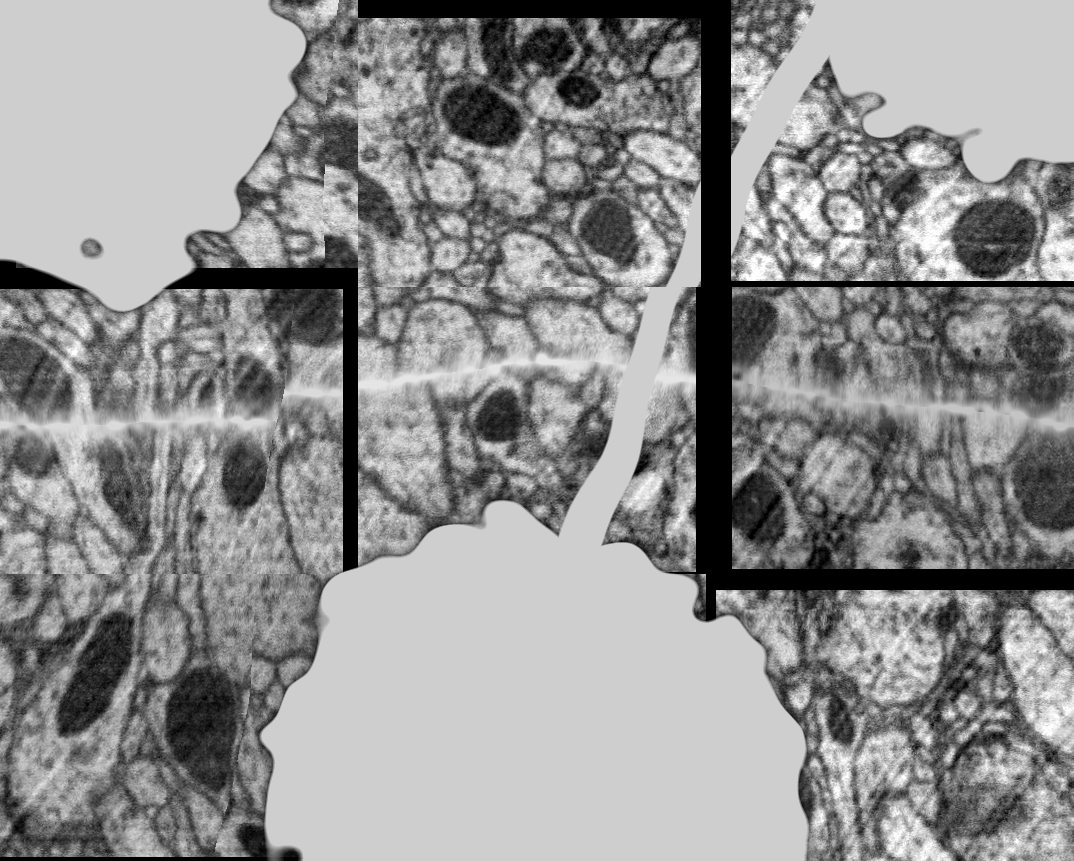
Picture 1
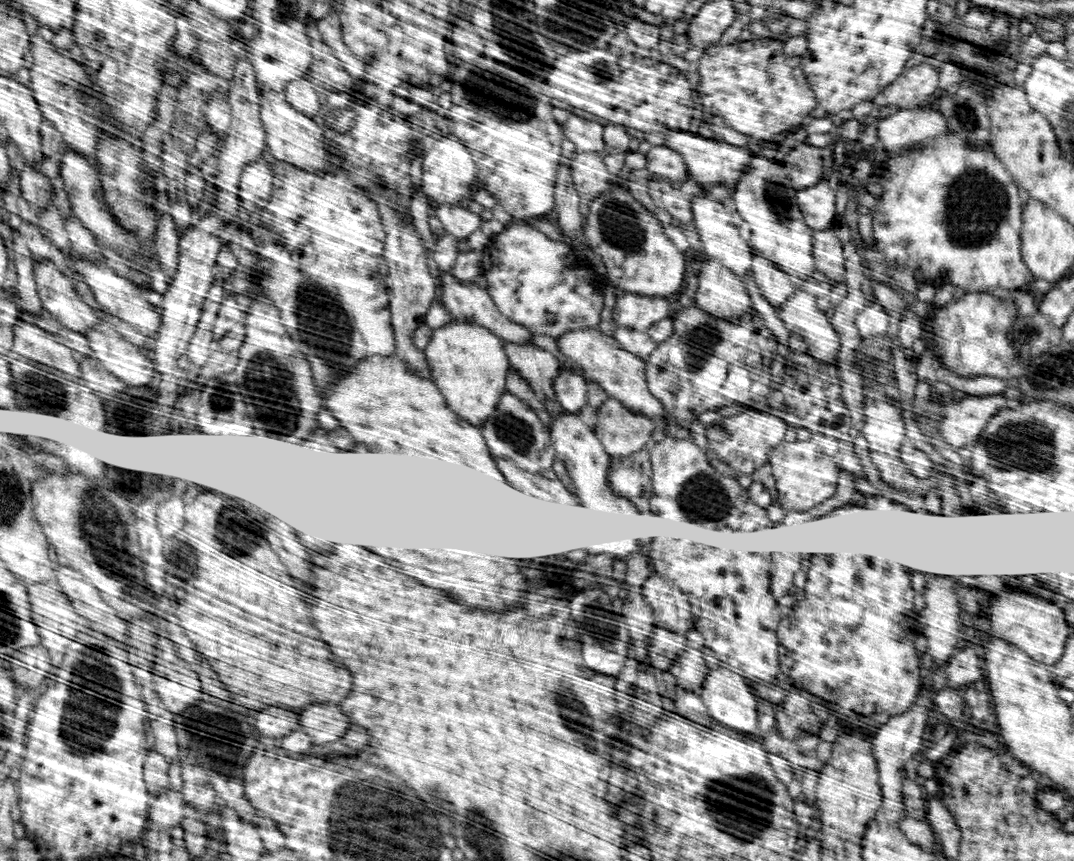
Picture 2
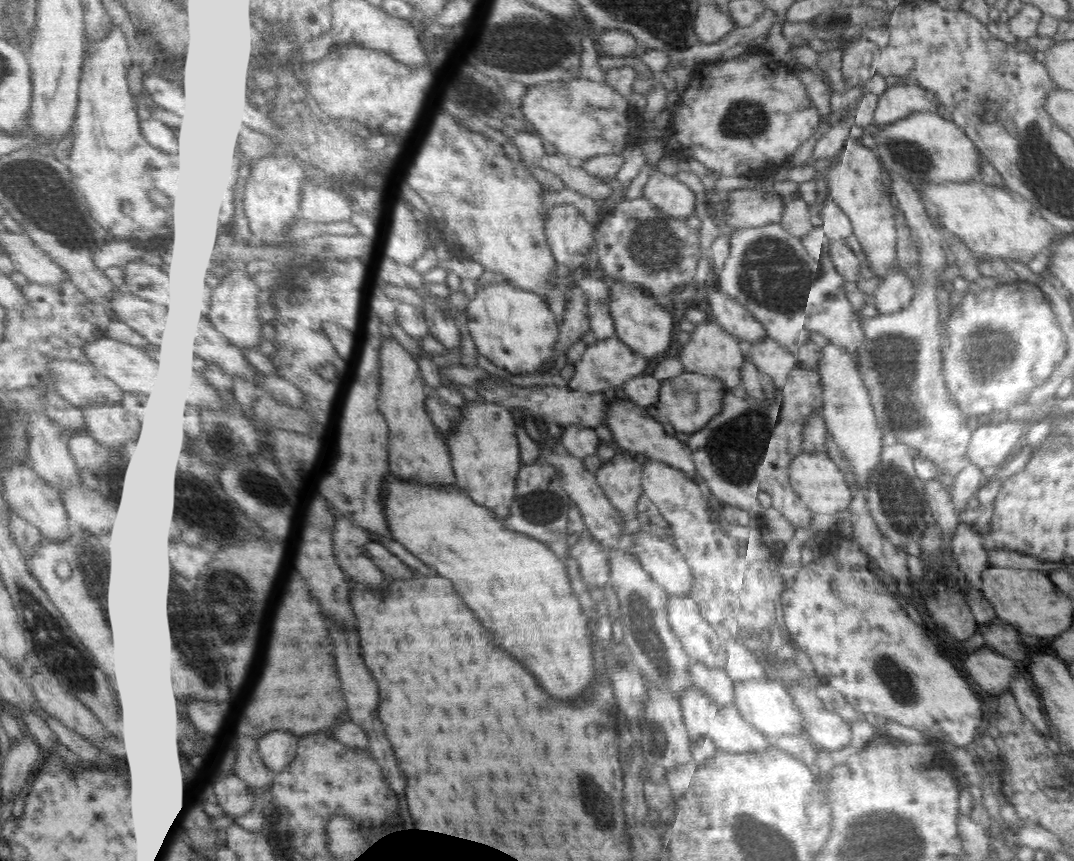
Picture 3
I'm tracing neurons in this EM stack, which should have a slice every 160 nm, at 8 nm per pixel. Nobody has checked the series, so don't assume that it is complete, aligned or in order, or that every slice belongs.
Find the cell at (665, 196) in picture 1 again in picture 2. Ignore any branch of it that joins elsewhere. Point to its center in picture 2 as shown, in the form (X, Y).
(719, 237)

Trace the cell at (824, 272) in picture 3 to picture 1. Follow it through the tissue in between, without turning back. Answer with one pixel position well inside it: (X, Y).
(795, 185)

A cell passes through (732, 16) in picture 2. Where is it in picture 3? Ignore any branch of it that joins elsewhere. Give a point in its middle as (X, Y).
(712, 25)

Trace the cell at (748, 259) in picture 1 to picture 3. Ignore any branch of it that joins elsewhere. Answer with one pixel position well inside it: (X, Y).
(713, 352)

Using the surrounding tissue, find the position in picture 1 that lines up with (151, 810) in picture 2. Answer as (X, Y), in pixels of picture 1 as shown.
(128, 792)

